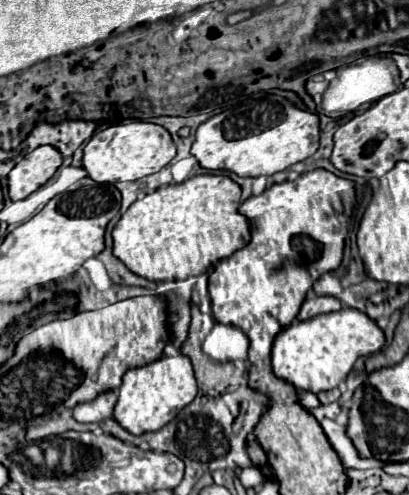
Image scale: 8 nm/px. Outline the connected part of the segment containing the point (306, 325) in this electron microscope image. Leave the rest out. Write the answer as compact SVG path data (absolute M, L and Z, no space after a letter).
M344 306L338 312L318 314L308 320L294 320L282 328L272 344L274 374L290 382L296 390L310 390L314 394L332 390L338 382L346 380L354 362L360 356L370 356L384 346L384 332L372 318L356 308Z

